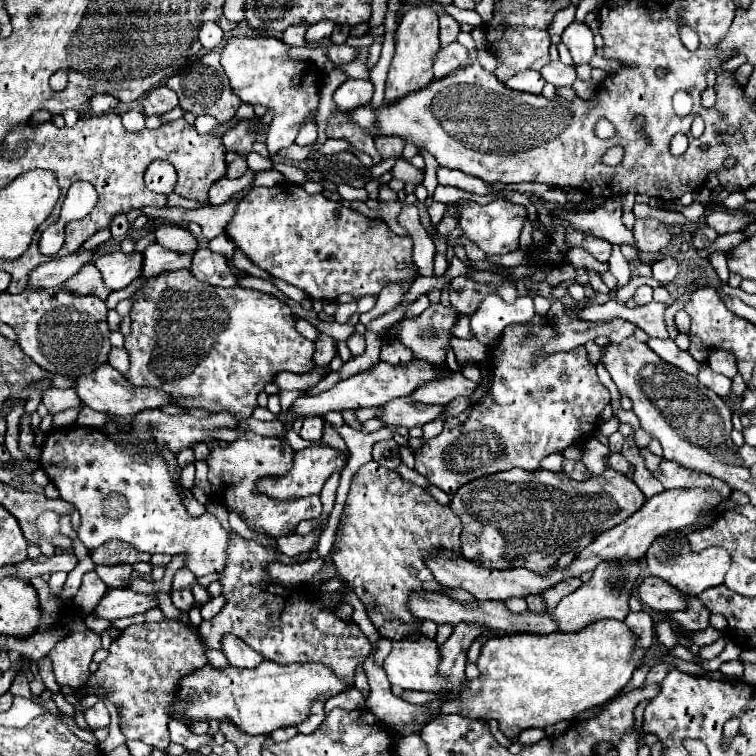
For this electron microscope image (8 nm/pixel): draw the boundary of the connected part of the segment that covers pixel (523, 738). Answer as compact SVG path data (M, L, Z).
M530 728L526 729L526 731L522 731L520 735L518 735L518 741L522 743L522 745L533 745L538 741L538 739L544 739L546 737L546 733L544 733L544 729L539 728Z

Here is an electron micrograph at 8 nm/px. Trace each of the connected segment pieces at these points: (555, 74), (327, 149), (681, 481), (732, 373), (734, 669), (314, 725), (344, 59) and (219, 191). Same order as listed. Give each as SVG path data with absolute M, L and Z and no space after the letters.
M550 61L546 67L542 67L540 73L548 83L552 83L556 87L572 85L576 81L576 67L564 65L562 61Z
M326 139L326 143L320 145L316 151L312 151L308 155L308 159L316 159L316 157L322 157L322 155L332 155L332 153L340 153L340 151L346 151L346 149L350 149L350 143L340 141L340 139Z
M662 461L662 475L658 481L664 485L664 489L692 489L692 487L706 487L706 489L716 489L722 493L724 499L730 497L730 487L706 473L696 473L692 469L684 469L682 465L676 465L676 461Z
M712 351L710 357L708 357L708 363L710 363L710 369L712 371L722 373L722 375L726 375L730 379L734 379L738 375L736 357L730 351Z
M732 660L723 663L720 671L726 676L741 677L744 671L744 665L740 660Z
M316 701L316 705L312 705L312 713L308 713L308 719L304 719L296 729L304 735L316 731L320 727L320 723L324 721L324 701Z
M332 45L328 49L328 57L334 65L344 65L344 63L352 63L358 57L358 49L356 47L348 47L348 45Z
M248 171L246 175L231 180L222 178L212 185L209 190L209 202L212 206L219 206L229 200L235 193L247 188L250 185L254 171Z

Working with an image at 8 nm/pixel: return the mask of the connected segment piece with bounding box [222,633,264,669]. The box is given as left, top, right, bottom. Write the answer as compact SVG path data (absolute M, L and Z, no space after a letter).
M224 635L222 637L222 653L226 655L228 663L234 667L256 667L258 663L264 661L264 657L260 657L260 653L252 651L244 641L240 641L240 637L236 635Z

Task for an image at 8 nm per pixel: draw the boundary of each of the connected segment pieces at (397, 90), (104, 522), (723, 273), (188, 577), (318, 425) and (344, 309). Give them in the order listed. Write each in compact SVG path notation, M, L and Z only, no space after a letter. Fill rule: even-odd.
M418 3L412 9L408 9L394 33L396 39L396 51L392 57L392 65L386 79L386 93L384 101L400 101L400 97L406 97L406 93L414 93L416 89L424 89L432 83L432 61L436 53L440 51L438 41L438 15L428 3Z
M62 429L62 431L52 431L48 433L48 439L42 447L42 457L40 457L40 467L48 473L52 483L58 487L60 497L72 505L76 505L80 513L80 527L76 529L80 541L88 549L96 549L102 543L110 539L120 539L136 547L138 551L146 553L166 553L166 555L184 555L186 561L184 565L196 575L208 575L220 569L224 569L226 557L226 547L228 547L228 533L222 529L218 519L210 513L202 517L190 517L186 507L182 505L180 495L176 493L176 487L168 475L168 467L162 459L162 453L140 453L132 455L130 451L120 451L114 441L96 431L96 429ZM112 495L118 495L124 503L124 507L118 511L114 507Z
M712 251L712 253L710 253L710 263L712 263L714 271L718 273L720 281L722 281L722 283L728 283L730 271L728 271L728 265L726 265L726 253L722 253L722 251L716 253L716 251Z
M182 567L182 569L174 575L174 585L172 585L172 589L188 589L188 587L192 587L194 581L196 581L196 577L194 577L186 567Z
M308 417L300 429L300 437L312 443L322 441L324 435L324 419L322 417Z
M338 303L336 307L336 313L334 313L334 319L338 323L347 323L350 317L356 312L357 303Z

